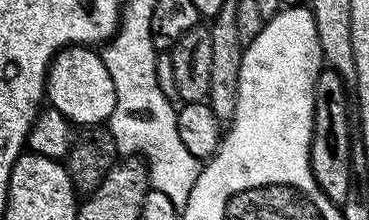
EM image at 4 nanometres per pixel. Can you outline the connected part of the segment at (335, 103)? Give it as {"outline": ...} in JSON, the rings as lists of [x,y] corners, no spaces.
{"outline":[[[330,68],[320,71],[315,81],[314,93],[314,127],[311,137],[311,171],[320,190],[336,204],[343,204],[349,191],[350,171],[350,117],[346,101],[346,83],[337,72]]]}

